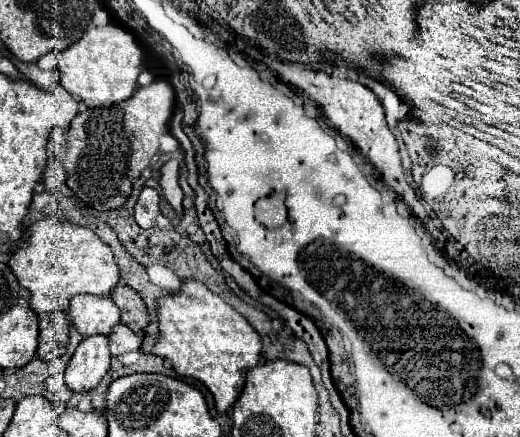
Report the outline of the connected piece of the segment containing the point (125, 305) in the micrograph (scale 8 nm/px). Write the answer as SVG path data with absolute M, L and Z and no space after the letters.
M119 285L111 293L111 299L121 309L123 325L133 329L135 333L143 333L147 325L151 323L151 317L147 313L147 307L137 291L133 291L129 285Z

